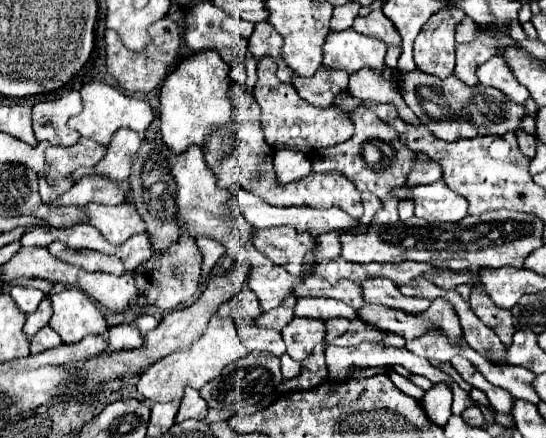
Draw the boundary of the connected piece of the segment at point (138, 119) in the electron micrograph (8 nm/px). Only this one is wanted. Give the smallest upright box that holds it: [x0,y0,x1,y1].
[70,82,156,146]

